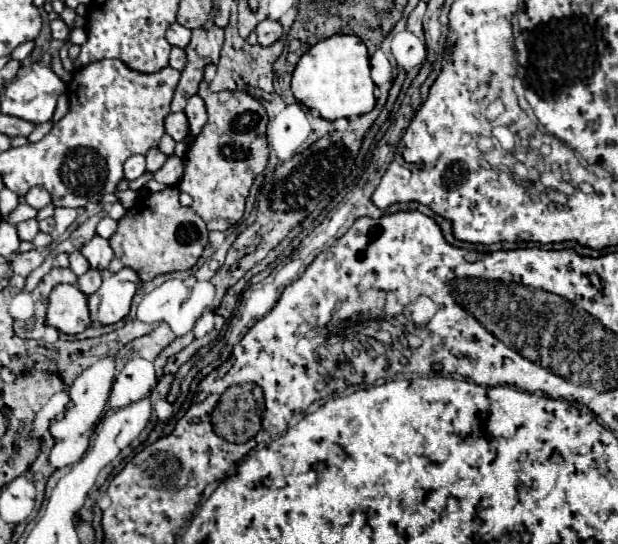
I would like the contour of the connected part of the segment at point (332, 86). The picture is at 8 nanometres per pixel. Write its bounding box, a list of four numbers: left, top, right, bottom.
[292,34,376,120]

